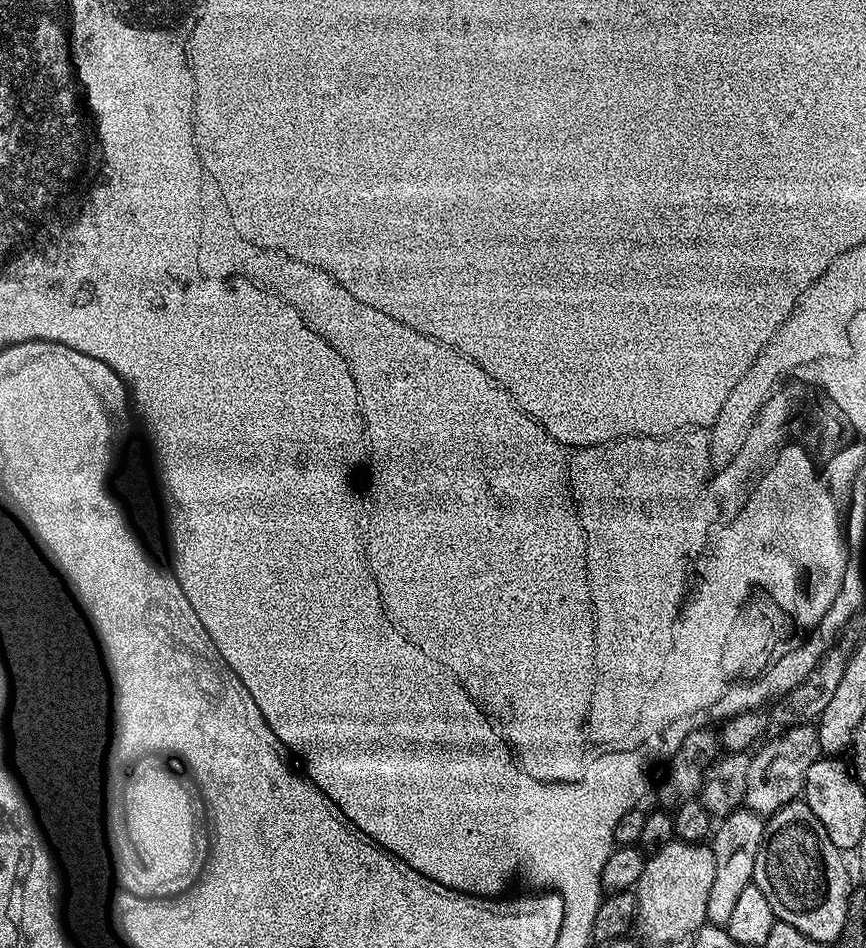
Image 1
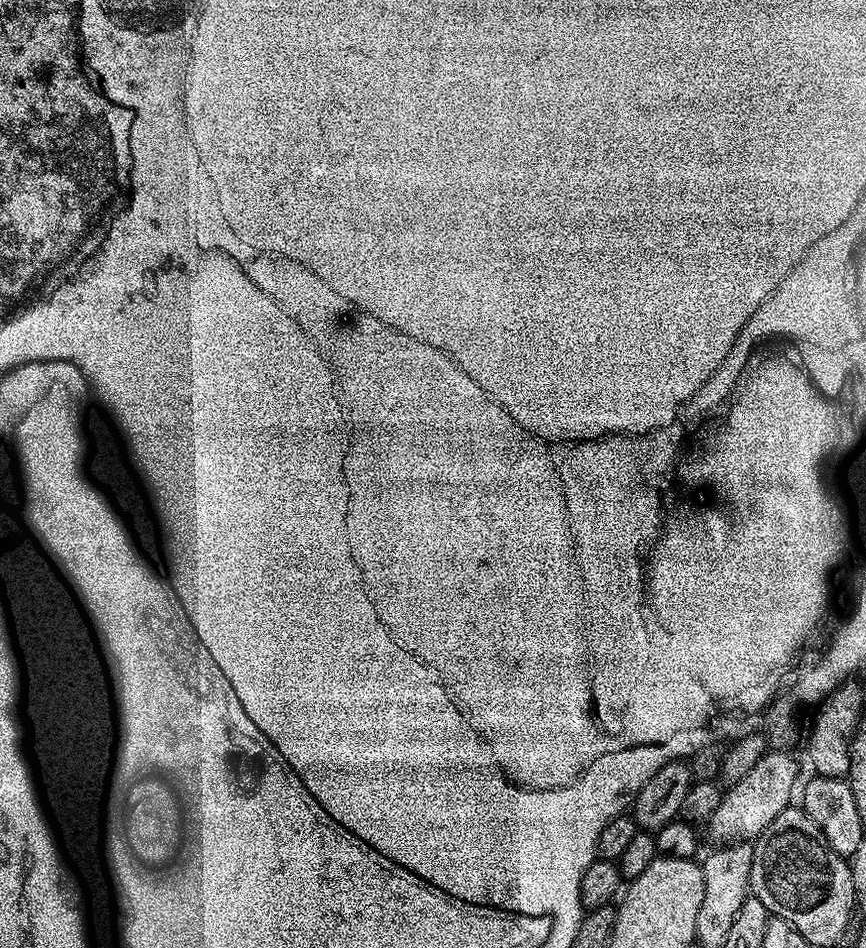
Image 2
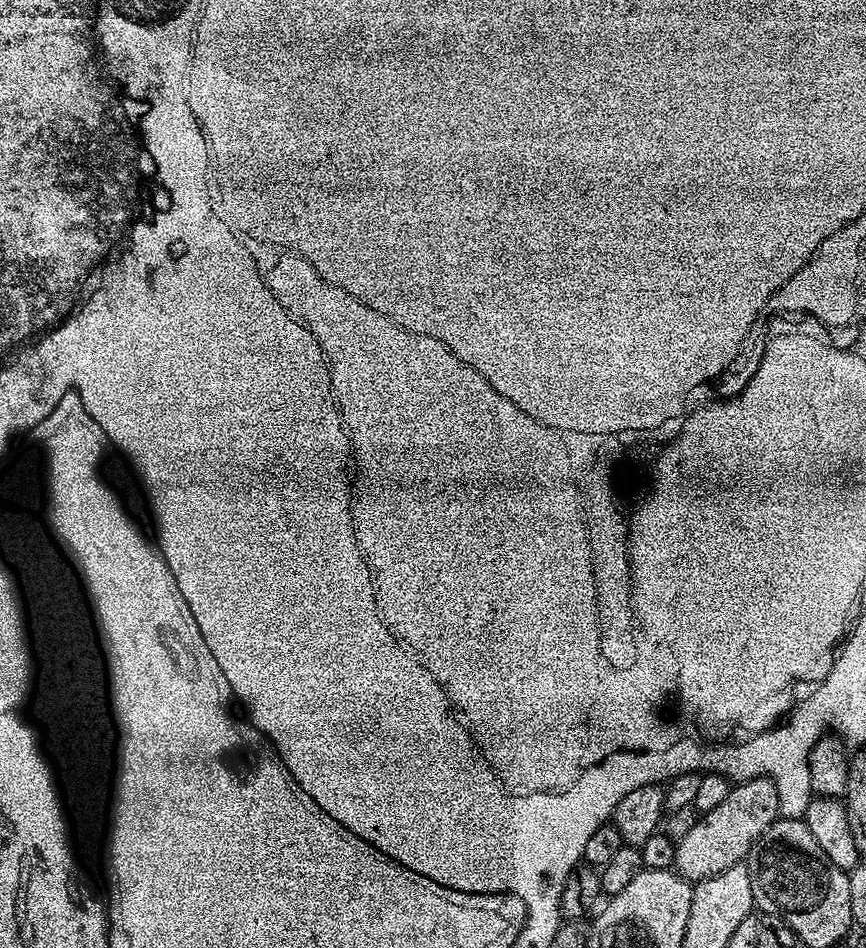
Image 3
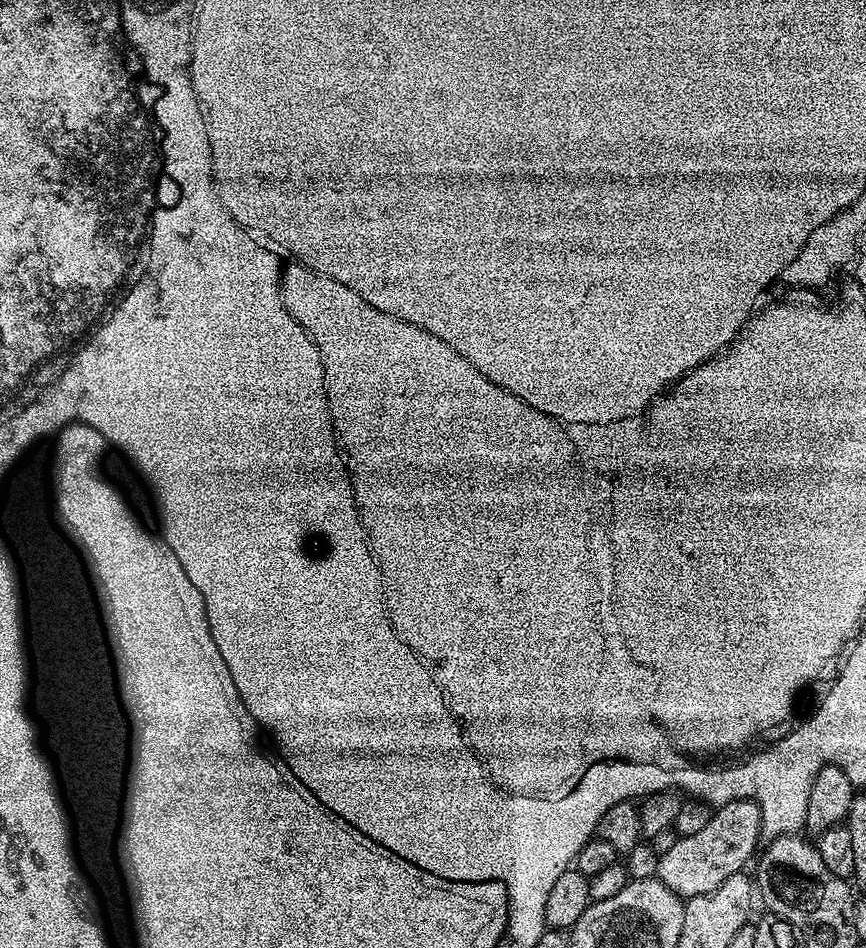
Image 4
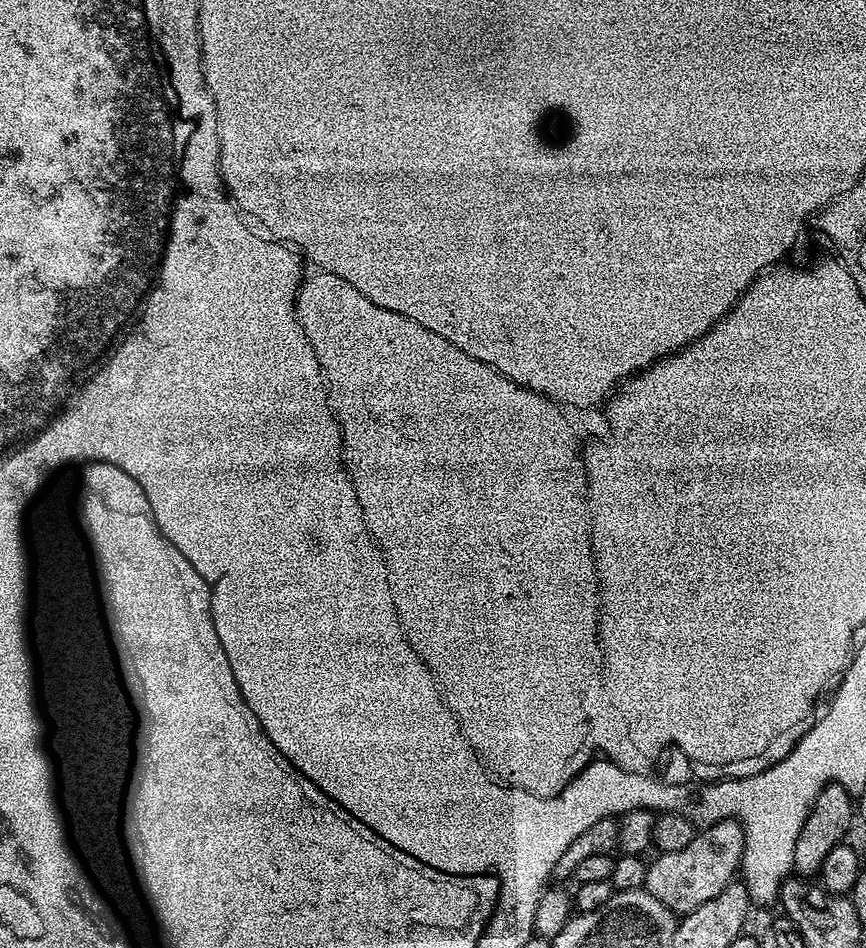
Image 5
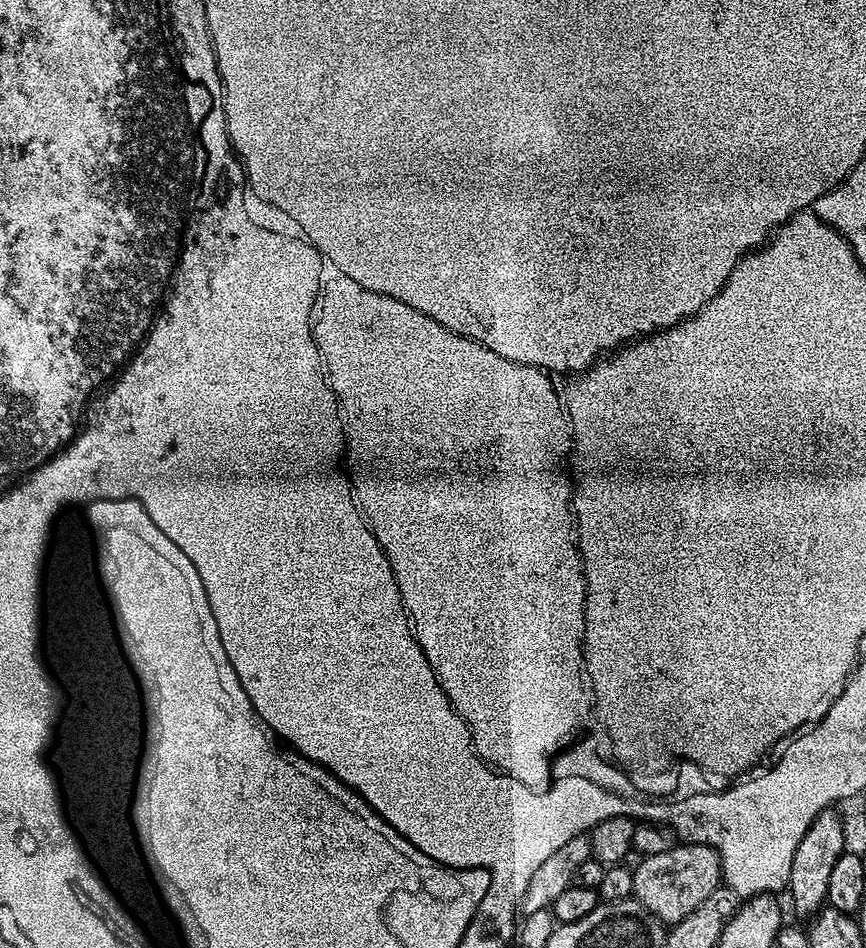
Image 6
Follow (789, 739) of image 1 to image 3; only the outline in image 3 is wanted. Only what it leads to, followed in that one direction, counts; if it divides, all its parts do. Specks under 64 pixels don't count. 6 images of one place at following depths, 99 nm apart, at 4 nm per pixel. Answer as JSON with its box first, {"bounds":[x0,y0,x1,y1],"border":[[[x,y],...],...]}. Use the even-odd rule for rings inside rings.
{"bounds":[675,776,779,882],"border":[[[763,776],[757,780],[739,781],[720,805],[703,813],[686,836],[676,842],[675,871],[685,880],[695,882],[722,874],[722,870],[730,870],[730,866],[747,861],[758,838],[762,838],[764,831],[779,816],[778,790],[772,780]]]}

